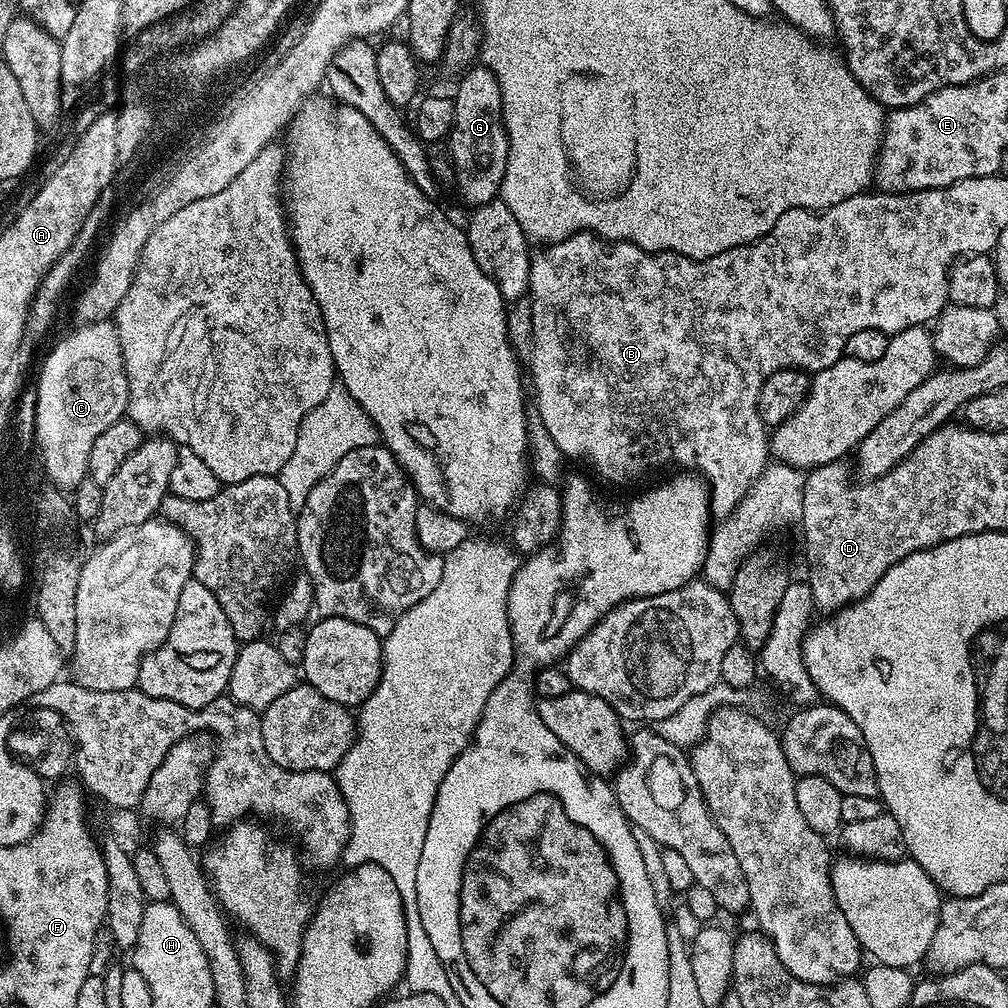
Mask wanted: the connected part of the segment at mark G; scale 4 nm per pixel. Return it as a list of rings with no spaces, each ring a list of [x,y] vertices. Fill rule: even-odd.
[[[483,66],[469,67],[464,74],[464,81],[457,86],[456,94],[451,97],[454,120],[450,151],[454,185],[468,206],[475,206],[499,197],[502,178],[508,165],[508,135],[504,129],[502,90],[496,75]]]

